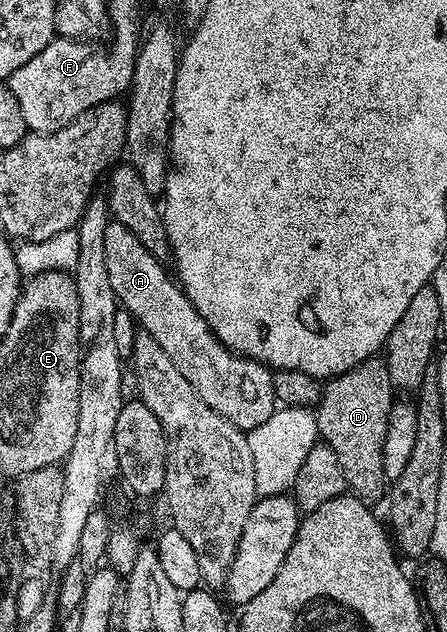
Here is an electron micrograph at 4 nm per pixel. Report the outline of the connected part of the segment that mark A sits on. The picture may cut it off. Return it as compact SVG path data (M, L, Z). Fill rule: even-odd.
M116 222L108 224L103 234L103 258L107 262L107 275L111 281L111 290L115 290L117 295L118 305L133 315L139 327L147 330L147 334L151 334L155 342L163 346L167 358L171 358L171 362L175 362L175 370L179 370L179 374L183 374L183 378L191 382L195 394L199 394L199 398L203 398L203 402L207 402L207 406L211 406L215 414L223 414L227 422L246 434L255 426L263 426L263 422L267 422L267 418L271 418L271 414L279 407L270 369L257 360L235 354L225 347L221 339L209 329L205 319L193 309L193 304L185 297L180 283L170 273L170 277L165 273L166 265L152 256L147 246L143 246L143 242L139 242L139 238L135 238L135 234L127 230L127 226Z

